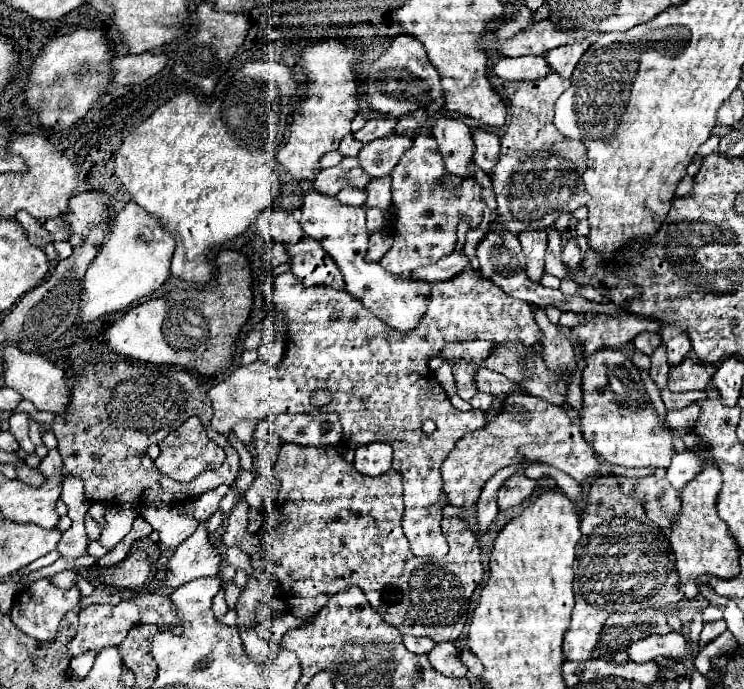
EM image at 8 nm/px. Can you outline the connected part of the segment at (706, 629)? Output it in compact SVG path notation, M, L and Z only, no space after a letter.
M717 620L717 622L707 622L707 624L703 626L701 636L699 636L699 646L703 648L705 644L709 644L709 642L711 642L711 640L715 640L717 636L721 636L725 630L727 630L727 624L725 624L723 620Z

